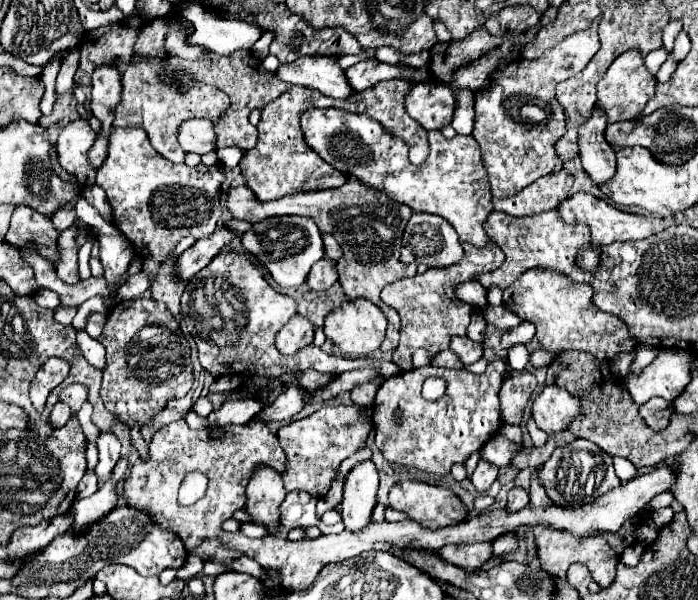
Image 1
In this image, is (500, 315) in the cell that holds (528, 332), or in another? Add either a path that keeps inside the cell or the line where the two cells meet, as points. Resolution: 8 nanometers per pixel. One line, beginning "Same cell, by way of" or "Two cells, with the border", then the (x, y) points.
Two cells, with the border (502, 333), (507, 332), (508, 330), (515, 328), (516, 326), (519, 326), (520, 324), (522, 324), (523, 321)

